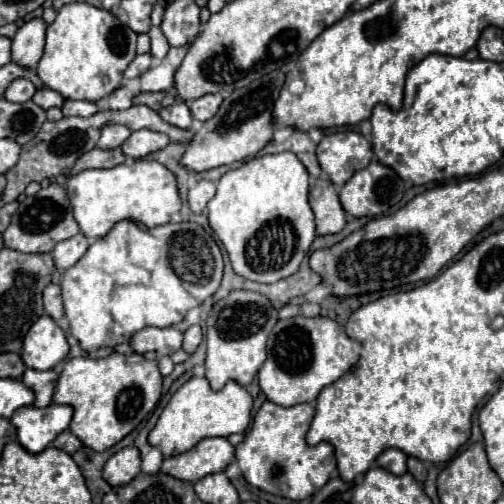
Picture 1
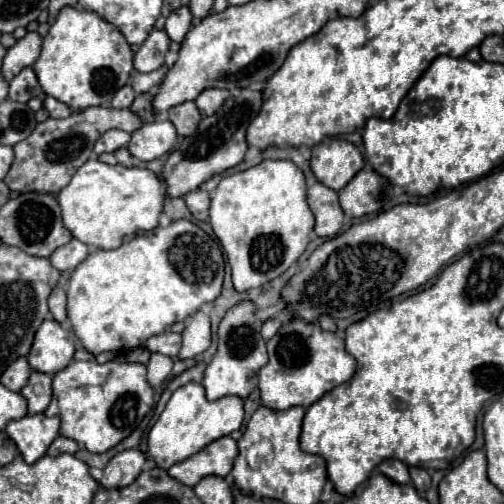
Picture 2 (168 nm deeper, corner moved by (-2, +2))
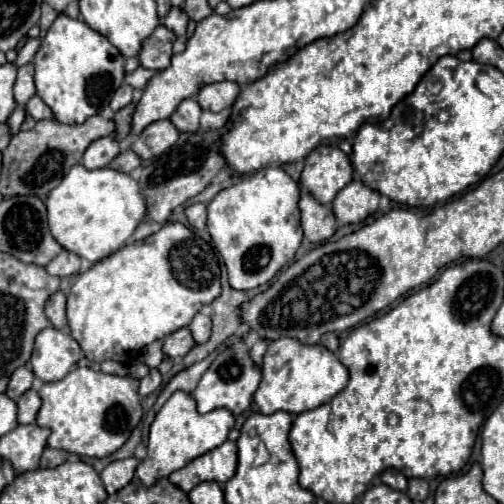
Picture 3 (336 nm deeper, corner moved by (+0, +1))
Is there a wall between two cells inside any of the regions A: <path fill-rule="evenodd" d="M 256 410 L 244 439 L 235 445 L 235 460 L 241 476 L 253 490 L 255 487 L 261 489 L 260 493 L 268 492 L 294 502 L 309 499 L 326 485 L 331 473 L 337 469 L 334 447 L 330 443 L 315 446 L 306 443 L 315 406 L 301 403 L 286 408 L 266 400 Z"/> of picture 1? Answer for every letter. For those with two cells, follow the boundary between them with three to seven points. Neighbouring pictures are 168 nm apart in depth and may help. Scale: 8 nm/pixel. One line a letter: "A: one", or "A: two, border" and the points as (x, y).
A: one

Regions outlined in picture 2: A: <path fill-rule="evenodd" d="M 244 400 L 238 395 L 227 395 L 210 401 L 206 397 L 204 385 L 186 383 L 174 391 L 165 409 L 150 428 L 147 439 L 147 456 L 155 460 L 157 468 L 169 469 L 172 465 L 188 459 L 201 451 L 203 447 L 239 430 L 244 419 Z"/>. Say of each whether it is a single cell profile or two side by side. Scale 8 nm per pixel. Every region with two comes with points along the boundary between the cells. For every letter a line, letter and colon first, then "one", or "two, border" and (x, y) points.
A: one

